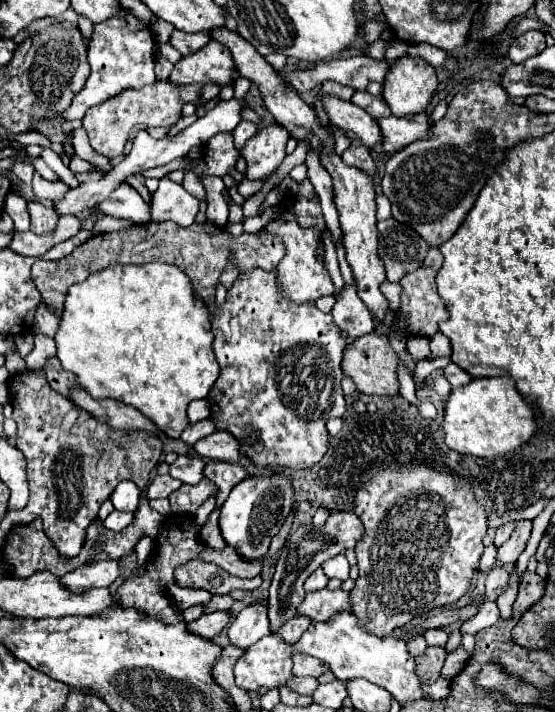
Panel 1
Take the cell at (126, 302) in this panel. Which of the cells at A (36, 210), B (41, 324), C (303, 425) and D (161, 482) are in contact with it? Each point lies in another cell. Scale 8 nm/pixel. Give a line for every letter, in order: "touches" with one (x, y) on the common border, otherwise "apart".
A: apart
B: touches (57, 326)
C: touches (214, 352)
D: apart

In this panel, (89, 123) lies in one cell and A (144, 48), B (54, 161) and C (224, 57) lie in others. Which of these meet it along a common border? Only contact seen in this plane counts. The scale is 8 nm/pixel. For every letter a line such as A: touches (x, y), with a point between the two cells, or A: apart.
A: touches (117, 94)
B: apart
C: touches (184, 85)

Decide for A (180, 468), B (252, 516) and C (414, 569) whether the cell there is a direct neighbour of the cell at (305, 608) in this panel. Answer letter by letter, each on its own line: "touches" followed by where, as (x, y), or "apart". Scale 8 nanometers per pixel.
A: apart
B: apart
C: touches (349, 601)

